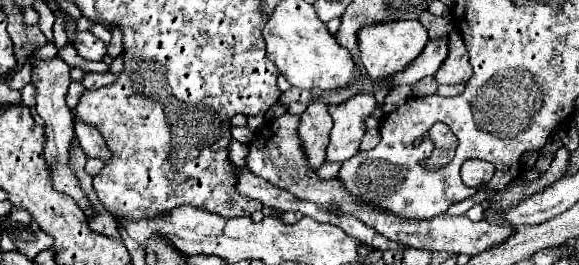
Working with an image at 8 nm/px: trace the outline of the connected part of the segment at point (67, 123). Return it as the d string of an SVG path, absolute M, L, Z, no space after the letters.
M32 58L32 84L36 88L36 112L44 120L44 136L46 136L44 160L50 164L52 186L58 192L72 196L76 204L82 208L82 212L86 214L86 218L92 218L96 210L92 208L88 196L82 192L78 176L74 176L70 168L70 150L72 150L72 140L74 140L74 114L66 106L66 94L68 94L68 84L70 84L68 72L70 72L70 66L60 58L52 58L52 60Z

